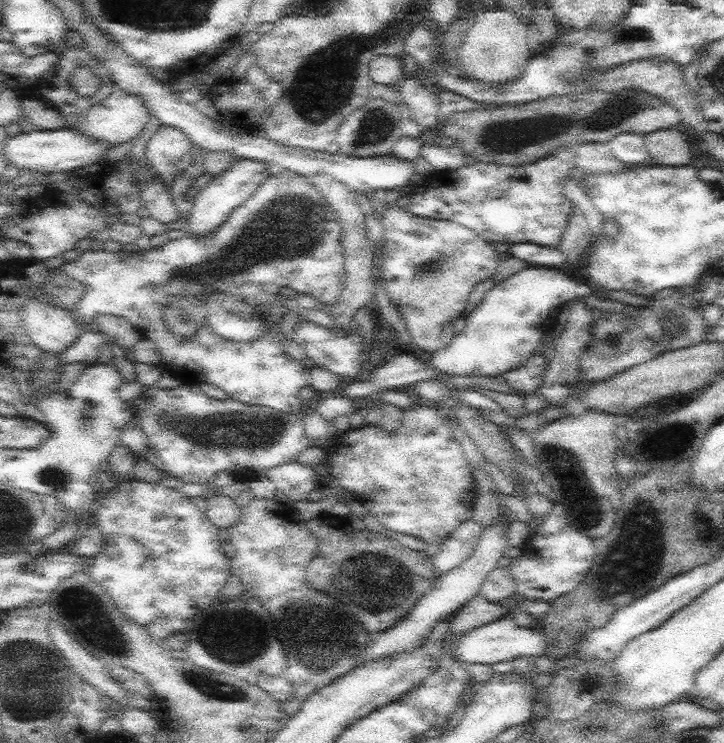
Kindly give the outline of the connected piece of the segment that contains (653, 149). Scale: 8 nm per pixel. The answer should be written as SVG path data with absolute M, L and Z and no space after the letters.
M676 127L645 135L645 144L651 160L656 160L656 164L684 166L692 160L691 141Z

